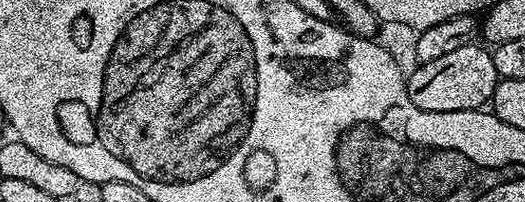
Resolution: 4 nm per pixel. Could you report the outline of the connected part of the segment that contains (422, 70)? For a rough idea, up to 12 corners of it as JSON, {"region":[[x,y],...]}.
{"region":[[466,45],[406,77],[422,111],[484,109],[498,78],[491,52]]}

